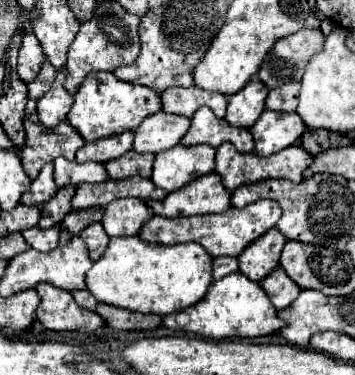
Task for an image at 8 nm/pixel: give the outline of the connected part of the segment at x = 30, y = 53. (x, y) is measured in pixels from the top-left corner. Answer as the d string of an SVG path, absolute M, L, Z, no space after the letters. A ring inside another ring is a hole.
M28 32L20 44L20 52L18 52L18 76L28 84L32 80L36 80L36 74L42 68L44 62L44 50L40 46L40 42L36 40L36 36L32 32Z

